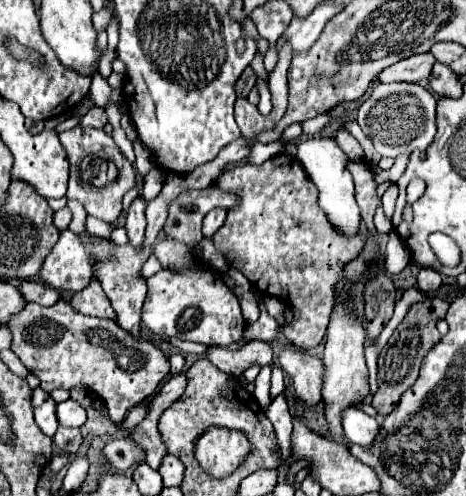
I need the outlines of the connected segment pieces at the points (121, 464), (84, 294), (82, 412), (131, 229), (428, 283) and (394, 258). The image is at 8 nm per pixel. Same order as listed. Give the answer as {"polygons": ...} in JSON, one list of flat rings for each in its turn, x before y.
{"polygons":[[[114,439,102,449,102,453,114,471,126,471,138,463,144,463,144,453,132,439]],[[92,277,90,283,82,291,78,291,70,297,70,305,74,311,80,311,82,315,118,321,116,311,112,309,110,299,106,297,106,293,104,293,104,289,96,277]],[[74,399,56,405,56,417,64,427,82,427,86,423,86,409,80,407]],[[136,197,128,209,128,215,126,215,126,231,128,231,128,237,130,237,130,243,134,247,140,247,142,245,142,237,144,237,144,229,146,229,146,201,142,197]],[[420,269,418,289,424,293,434,293,442,285,442,277,434,269]],[[392,233,390,241,386,245,384,251,384,269,388,275,396,275,400,273,400,265,408,265,410,263,410,253,406,251,406,245]]]}

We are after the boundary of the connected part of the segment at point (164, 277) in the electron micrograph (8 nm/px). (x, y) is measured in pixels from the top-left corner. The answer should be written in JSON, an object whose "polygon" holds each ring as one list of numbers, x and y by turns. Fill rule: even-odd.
{"polygon":[[204,265,176,271,160,271,148,277,148,297,142,307,142,323,162,339,186,339,202,345,232,345,242,341,244,319,238,297,226,285,224,277]]}

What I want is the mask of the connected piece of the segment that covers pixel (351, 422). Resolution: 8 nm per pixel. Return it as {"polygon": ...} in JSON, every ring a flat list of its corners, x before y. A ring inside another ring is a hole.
{"polygon":[[350,407,344,411,344,433,350,439,350,443,360,445,360,447,370,447,380,433,380,425,374,417,366,415,358,407]]}

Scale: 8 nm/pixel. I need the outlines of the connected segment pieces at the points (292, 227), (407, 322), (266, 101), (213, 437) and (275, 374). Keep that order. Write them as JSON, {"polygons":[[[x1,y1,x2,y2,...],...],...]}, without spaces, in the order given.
{"polygons":[[[286,153,258,167,244,163,226,169,216,185,220,191,238,193,240,205,228,211,224,225,214,235,214,245,232,251,244,263,244,275,260,293,274,295,294,309,294,323,282,333,298,347,314,349,330,321,338,269,362,251,362,239,342,239,334,233,318,207,318,189,310,183,298,159]],[[442,297,430,299,430,301,422,301,422,303,414,303,410,307,410,311,406,313,404,321,396,327,396,331,392,333,392,337,384,345,384,349,382,349,380,357,378,357,378,391,376,391,374,401,372,401,374,409,380,415,386,417,398,405,400,397,418,379,418,369,420,369,422,359,440,341,440,333,436,329,436,323,446,317,448,305,450,303,446,299,442,299]],[[258,79,256,81,256,87,258,87,258,91,260,91,260,103,258,103,258,111,262,113,262,115,268,115,270,113,270,109,272,109,272,101,270,101,270,91,268,91,268,87]],[[208,427,194,441,194,457,212,479,224,479,234,473,250,451,250,439,242,431,226,427]],[[272,368,270,395,272,400,285,390,284,375,280,368]]]}

